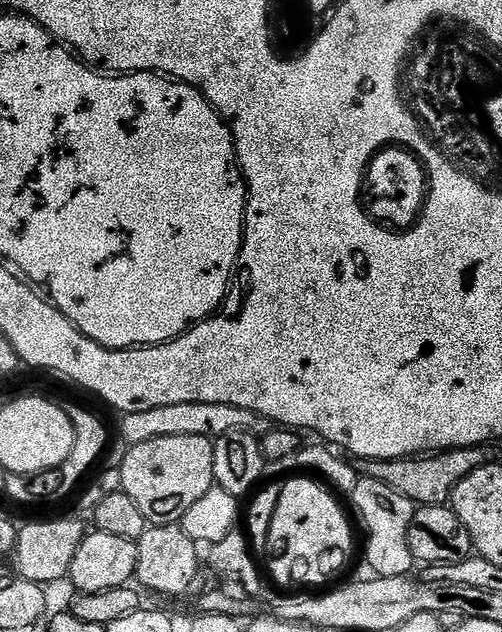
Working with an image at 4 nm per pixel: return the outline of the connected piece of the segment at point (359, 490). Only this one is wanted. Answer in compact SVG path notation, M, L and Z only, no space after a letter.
M362 477L357 480L350 501L356 508L356 517L368 536L364 545L364 557L368 560L371 571L378 577L407 577L413 572L414 562L408 532L412 520L416 517L417 506L406 495L398 495L398 491L390 491L386 483L378 483L378 479Z

